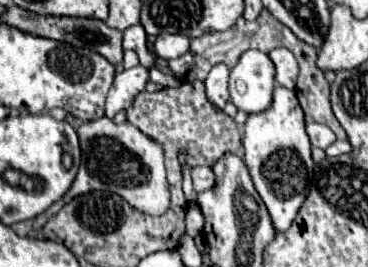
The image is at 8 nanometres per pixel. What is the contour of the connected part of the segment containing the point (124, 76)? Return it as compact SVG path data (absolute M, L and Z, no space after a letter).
M135 66L129 70L123 70L115 74L115 82L107 94L107 104L105 104L105 116L113 118L119 110L127 110L137 94L145 90L145 84L149 82L149 70Z

